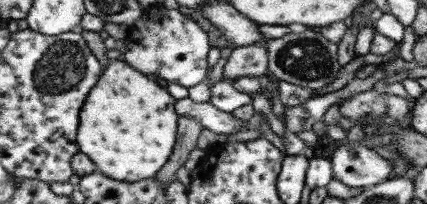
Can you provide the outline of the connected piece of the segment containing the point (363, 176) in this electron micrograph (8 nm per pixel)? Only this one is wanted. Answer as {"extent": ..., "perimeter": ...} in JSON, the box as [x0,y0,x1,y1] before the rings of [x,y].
{"extent":[331,142,394,188],"perimeter":[[[348,142],[340,145],[334,150],[331,160],[336,180],[340,180],[352,188],[374,187],[390,179],[390,174],[394,170],[393,160],[382,158],[378,152],[358,143]]]}

